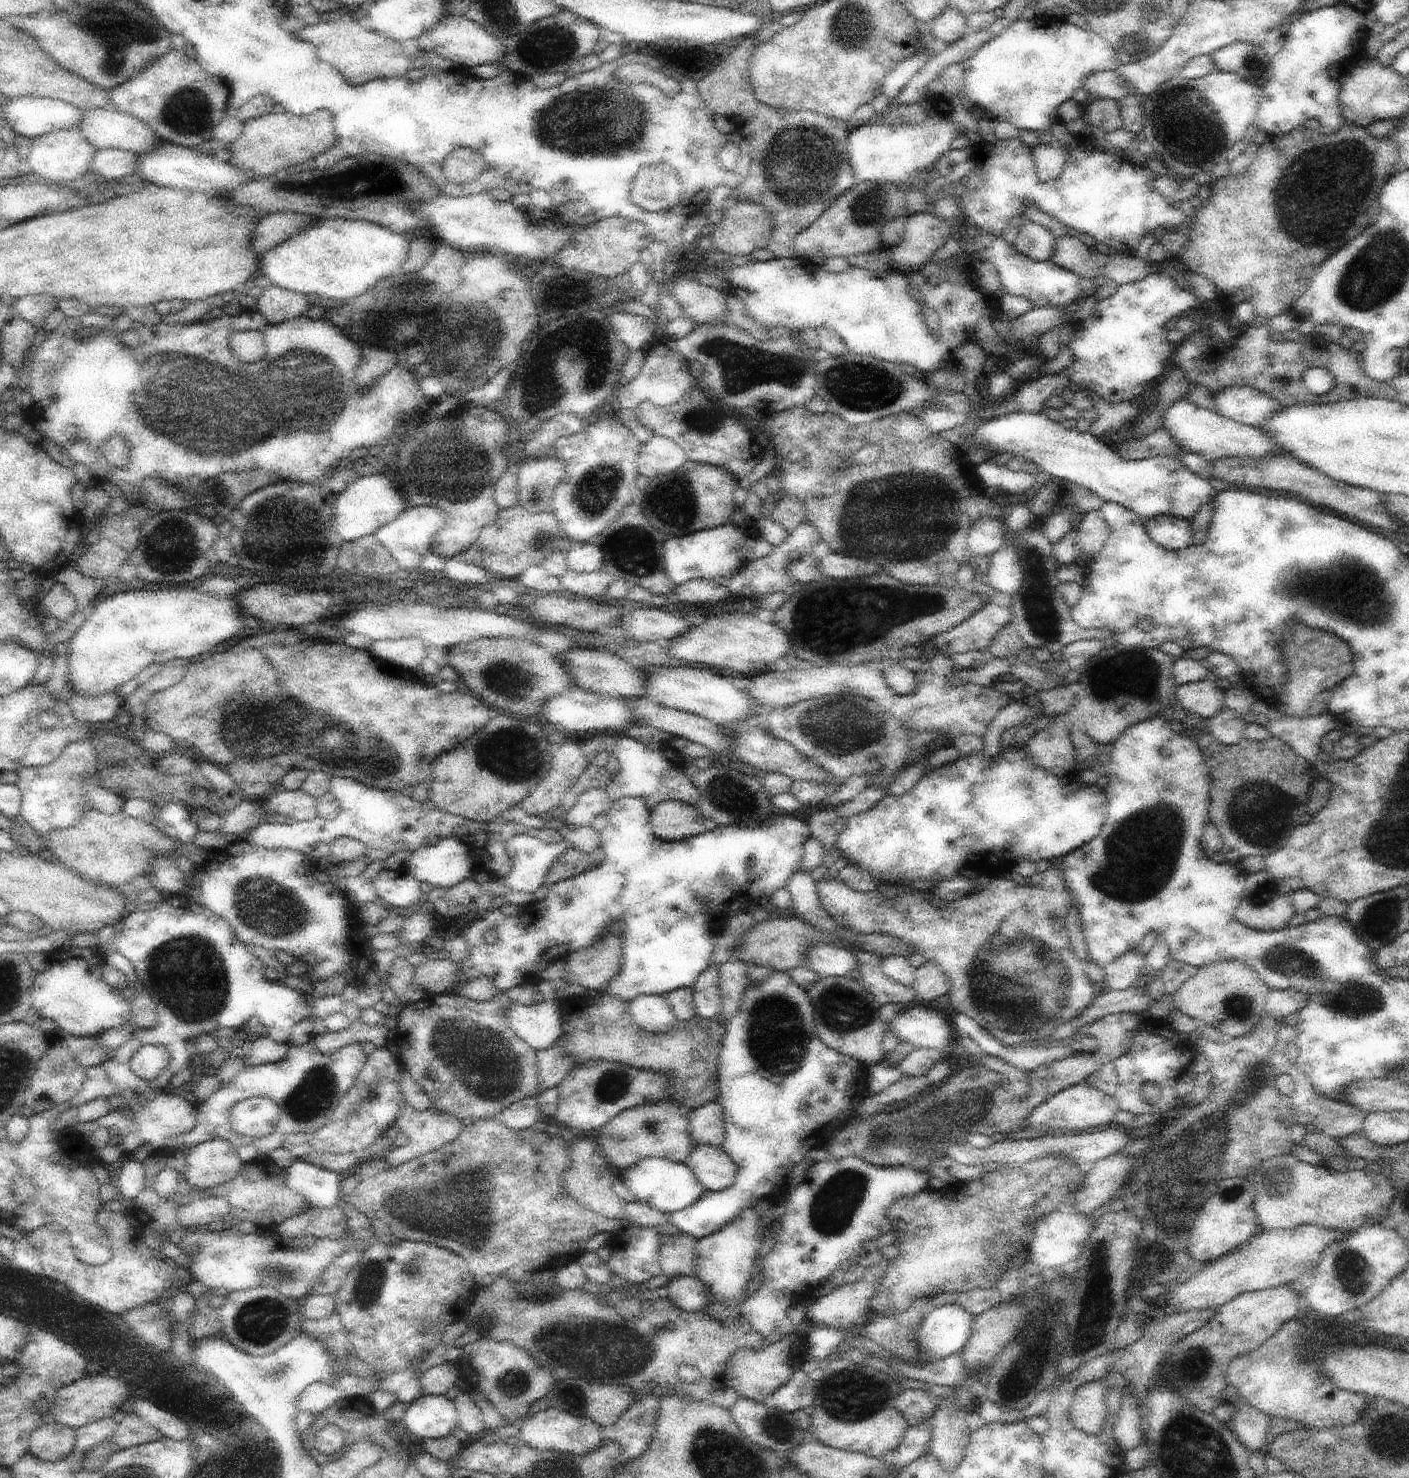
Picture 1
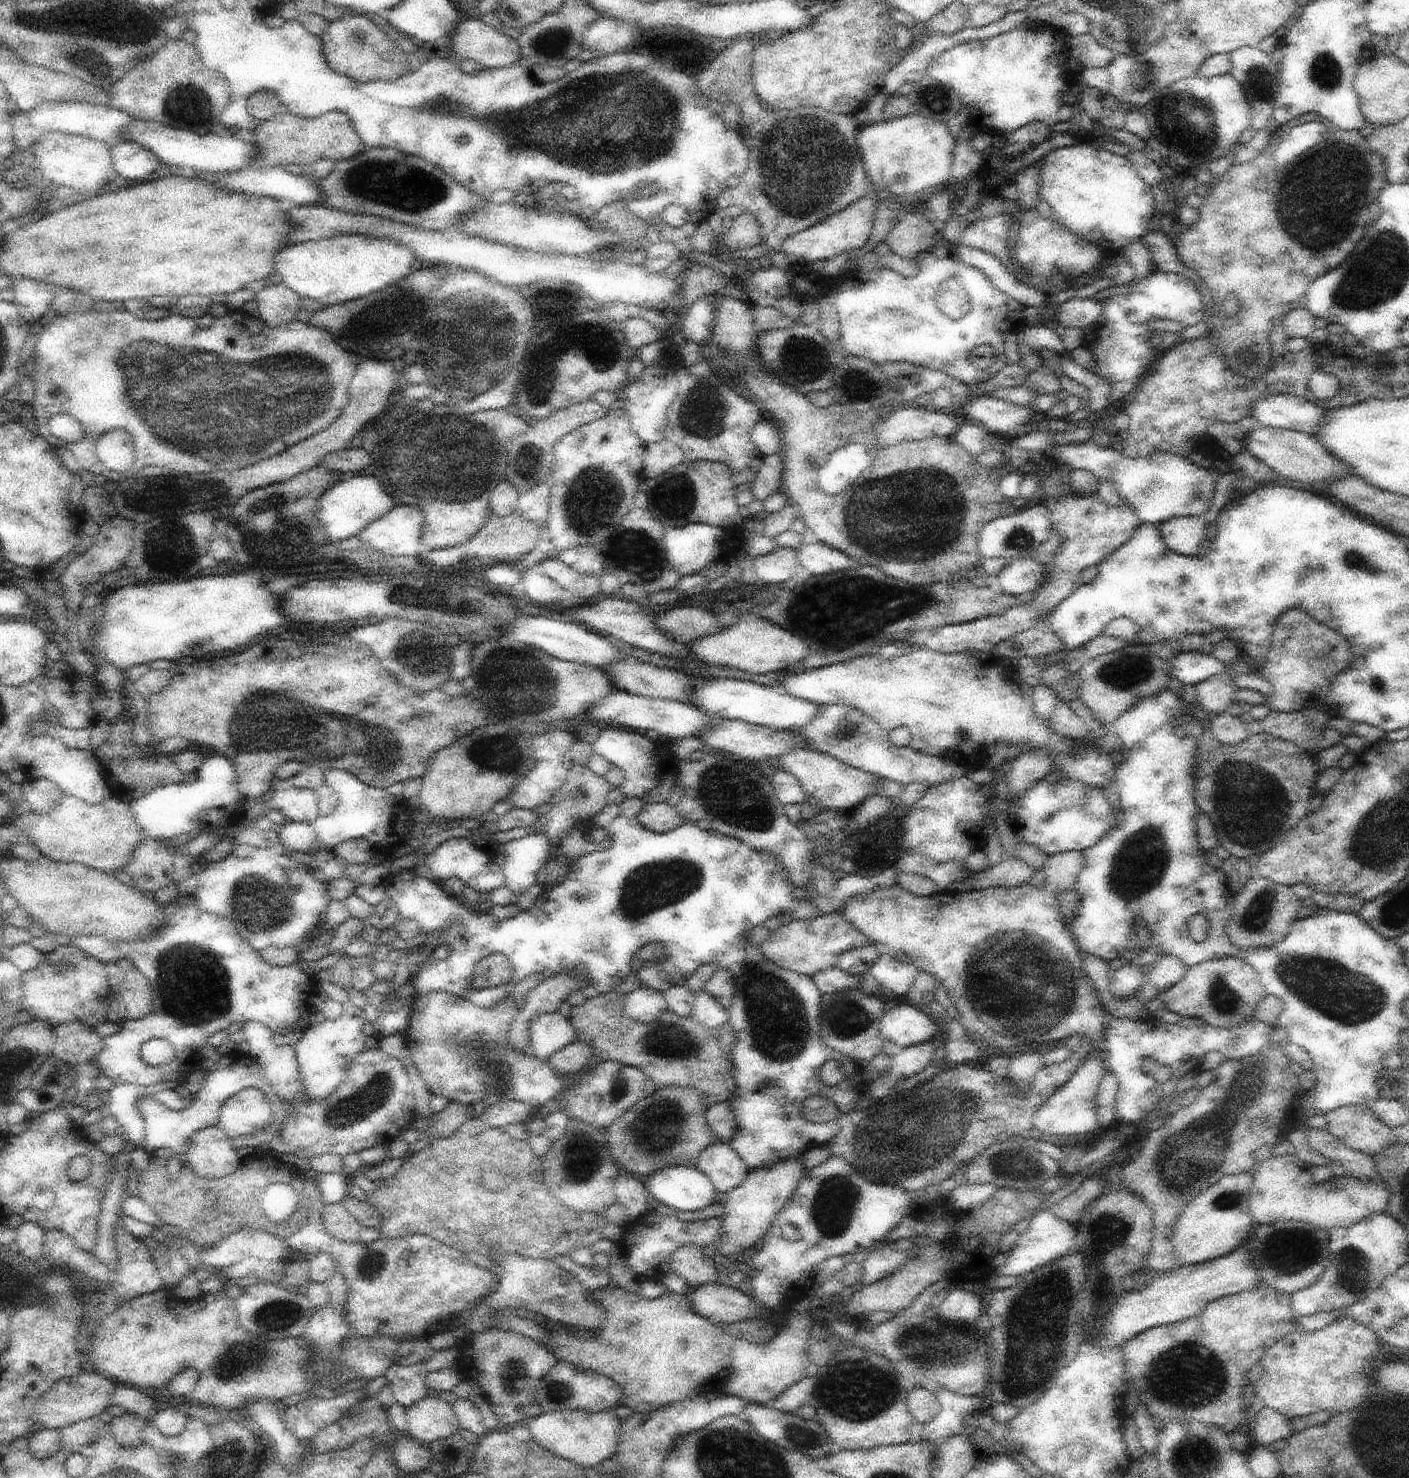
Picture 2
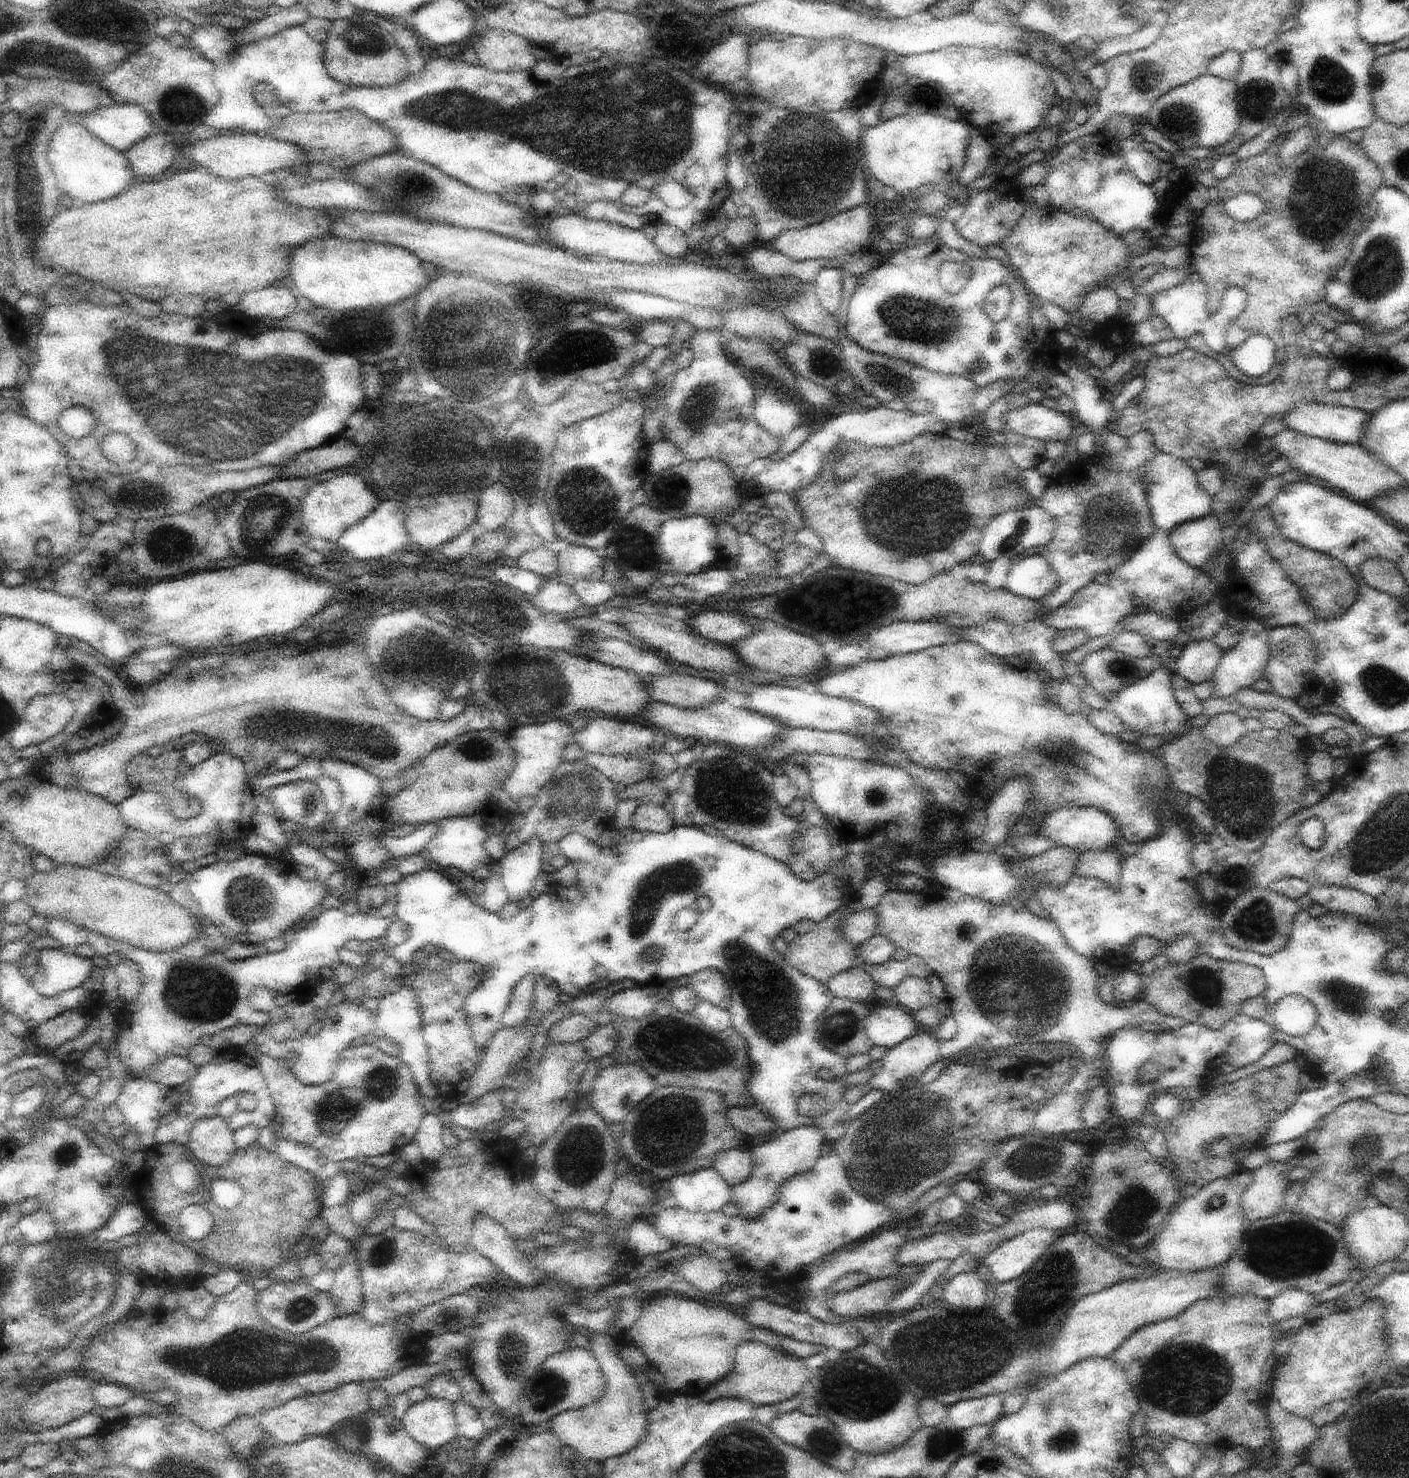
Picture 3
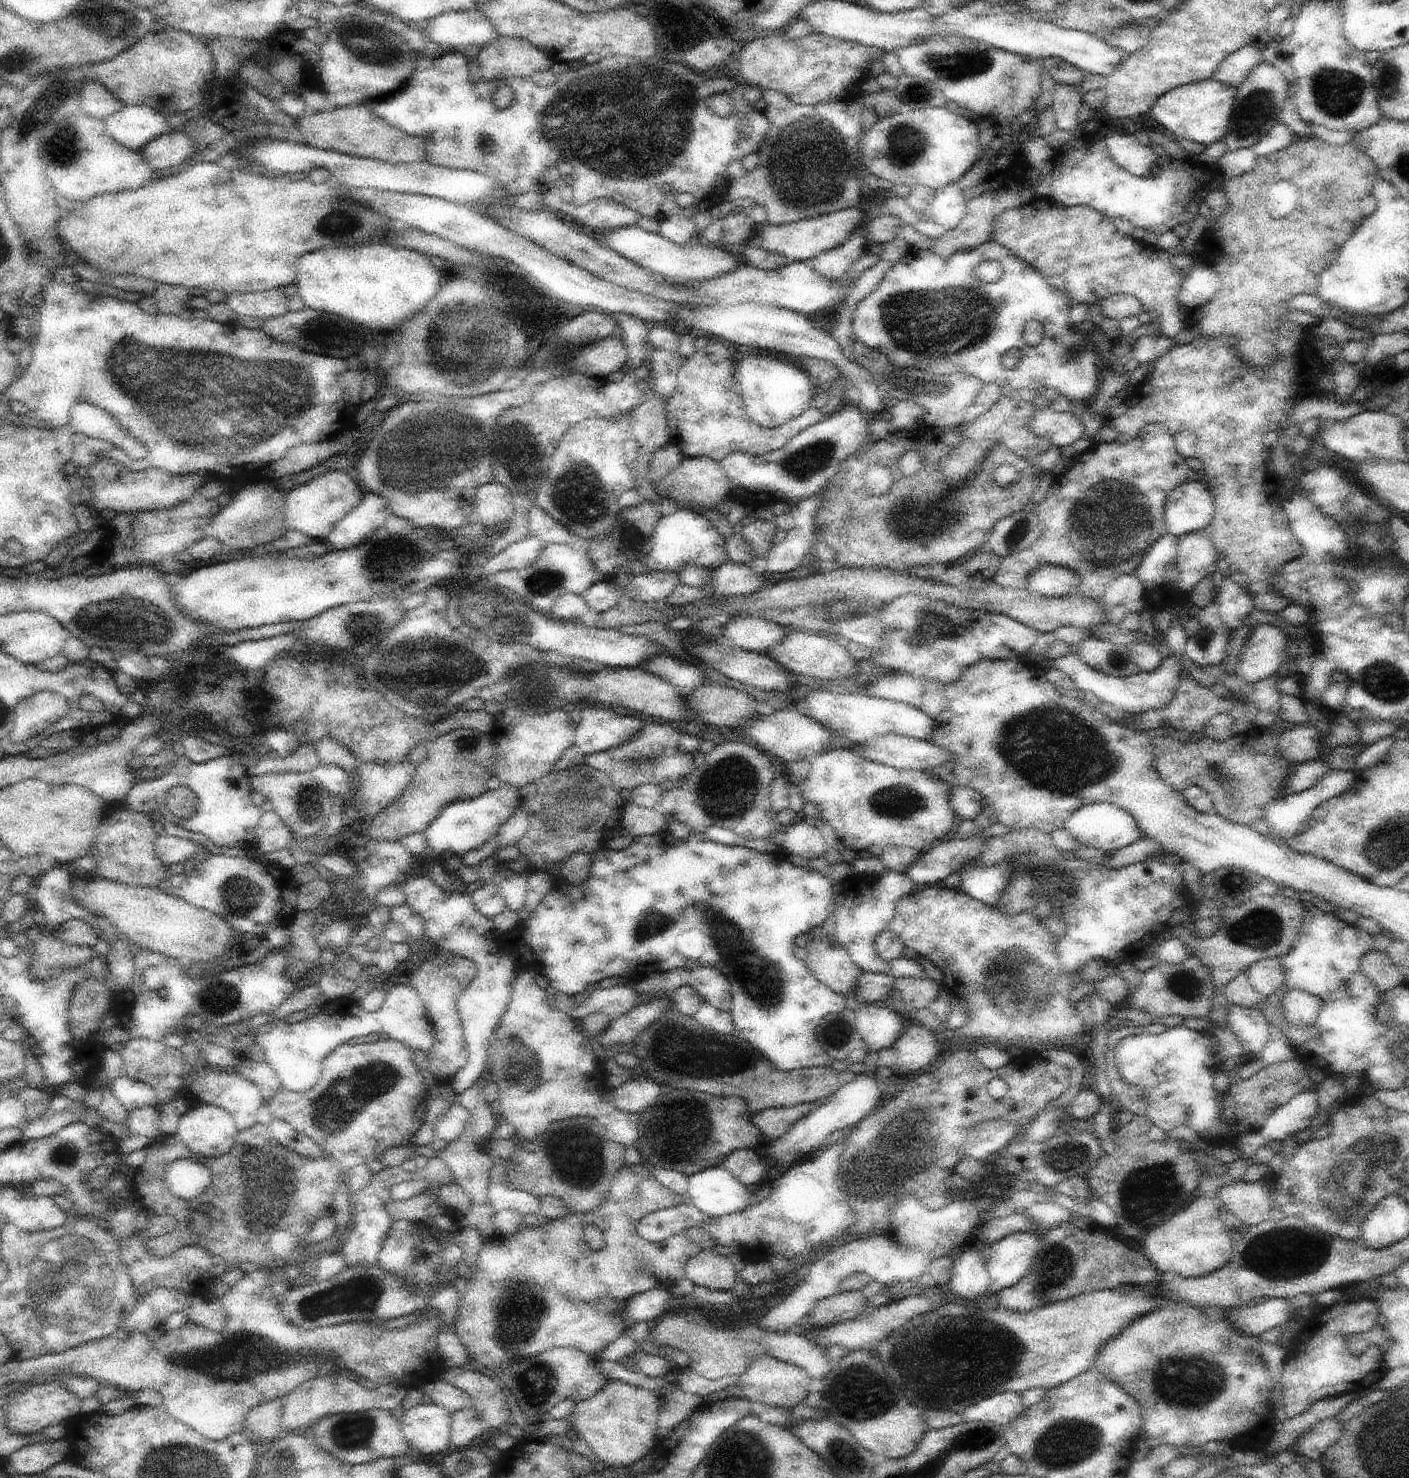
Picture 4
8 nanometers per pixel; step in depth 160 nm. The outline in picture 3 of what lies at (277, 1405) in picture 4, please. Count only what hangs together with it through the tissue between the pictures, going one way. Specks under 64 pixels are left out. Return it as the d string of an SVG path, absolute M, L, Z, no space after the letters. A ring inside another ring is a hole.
M242 1415L236 1417L221 1433L226 1437L234 1453L246 1462L252 1456L252 1450L258 1446L258 1440L264 1432L258 1422L259 1416Z

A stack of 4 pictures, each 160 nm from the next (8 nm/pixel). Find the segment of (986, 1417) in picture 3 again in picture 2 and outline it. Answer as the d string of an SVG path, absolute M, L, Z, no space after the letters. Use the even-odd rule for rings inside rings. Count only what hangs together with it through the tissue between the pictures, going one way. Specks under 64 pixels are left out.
M948 1388L938 1389L934 1394L939 1400L940 1412L921 1430L921 1437L934 1444L964 1432L964 1418L968 1414L976 1416L980 1412L986 1413L990 1406L986 1395L959 1395Z

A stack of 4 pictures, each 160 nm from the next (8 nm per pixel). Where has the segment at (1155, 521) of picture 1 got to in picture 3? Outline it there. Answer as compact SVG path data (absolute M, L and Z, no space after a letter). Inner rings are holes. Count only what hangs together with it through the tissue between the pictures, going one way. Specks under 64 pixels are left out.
M1210 513L1204 518L1179 524L1169 532L1178 556L1191 567L1200 568L1223 547L1220 519Z

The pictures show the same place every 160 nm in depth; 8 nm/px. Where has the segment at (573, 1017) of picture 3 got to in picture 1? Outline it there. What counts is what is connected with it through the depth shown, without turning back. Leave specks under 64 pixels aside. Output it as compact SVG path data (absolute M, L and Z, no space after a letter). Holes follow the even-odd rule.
M546 994L541 1002L531 1005L510 1001L505 1010L508 1026L536 1052L550 1048L563 1031L558 1002L559 997L554 994Z

